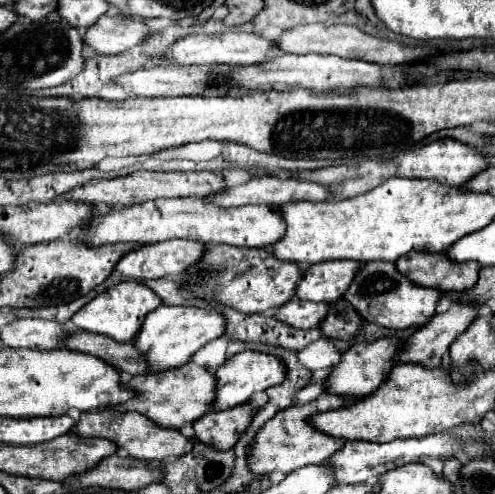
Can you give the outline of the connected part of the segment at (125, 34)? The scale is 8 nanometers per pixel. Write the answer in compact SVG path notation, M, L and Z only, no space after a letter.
M127 15L99 17L83 35L83 43L99 55L115 55L119 51L131 49L147 37L145 25L141 19Z

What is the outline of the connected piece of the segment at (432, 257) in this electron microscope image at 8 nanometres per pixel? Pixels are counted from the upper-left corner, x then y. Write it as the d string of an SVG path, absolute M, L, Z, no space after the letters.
M419 251L403 255L395 263L407 279L423 287L439 287L439 291L467 291L479 281L479 263L455 263L445 253Z

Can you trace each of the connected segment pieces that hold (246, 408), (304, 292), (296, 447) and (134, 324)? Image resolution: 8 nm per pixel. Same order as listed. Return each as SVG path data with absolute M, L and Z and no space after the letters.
M243 403L225 411L211 411L193 423L195 437L213 447L233 447L247 431L257 409L251 403Z
M335 261L335 263L319 263L305 271L305 279L299 283L295 295L307 301L327 301L335 303L347 293L347 287L353 283L355 275L363 263L355 261Z
M323 393L319 399L315 399L311 403L291 405L291 407L279 411L273 419L269 419L263 425L263 429L259 429L259 433L255 437L255 443L251 445L251 469L255 473L273 473L273 471L291 473L299 467L313 465L313 463L323 463L323 461L331 459L333 453L337 453L339 449L345 447L345 441L335 439L335 437L319 431L307 419L311 415L317 415L317 413L323 413L323 411L347 407L351 403L355 403L355 397L341 397L341 395L333 395L333 393Z
M123 281L119 285L109 287L105 293L97 295L93 301L89 301L85 307L81 307L71 317L71 323L77 329L101 333L101 335L107 335L107 337L121 341L121 343L133 341L139 335L147 313L155 311L155 307L159 307L159 305L161 305L161 297L157 293L153 293L147 285L143 285L139 281Z

